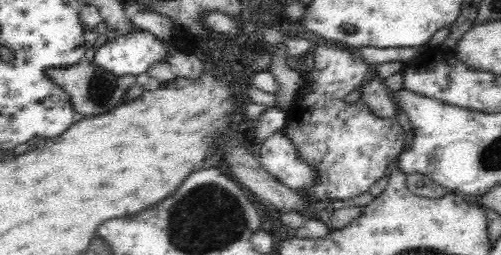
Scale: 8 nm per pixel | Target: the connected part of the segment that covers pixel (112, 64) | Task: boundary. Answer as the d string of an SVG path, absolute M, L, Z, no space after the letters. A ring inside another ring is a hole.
M145 29L105 42L95 49L93 61L117 77L137 77L145 73L155 61L167 60L167 55L167 44L155 37L151 29Z

